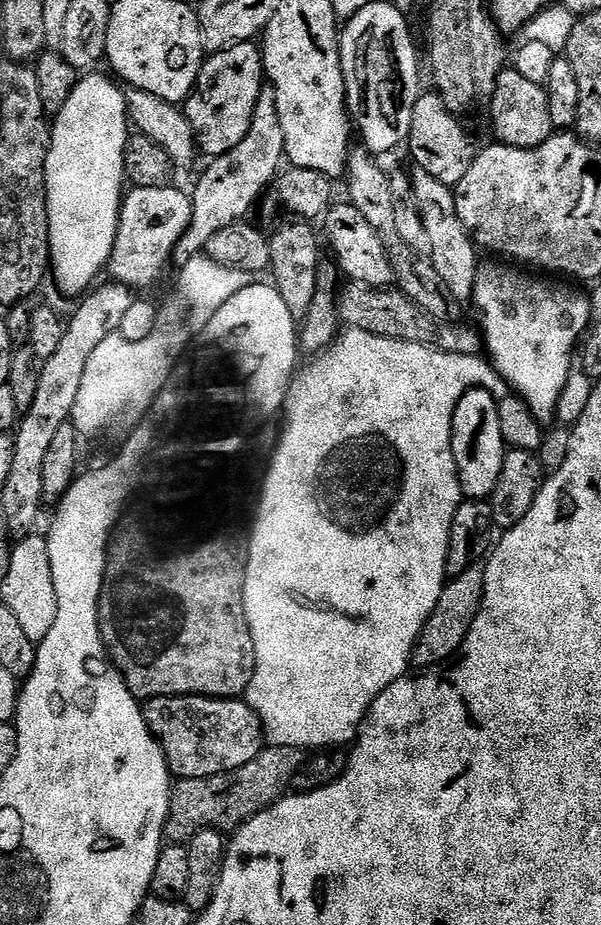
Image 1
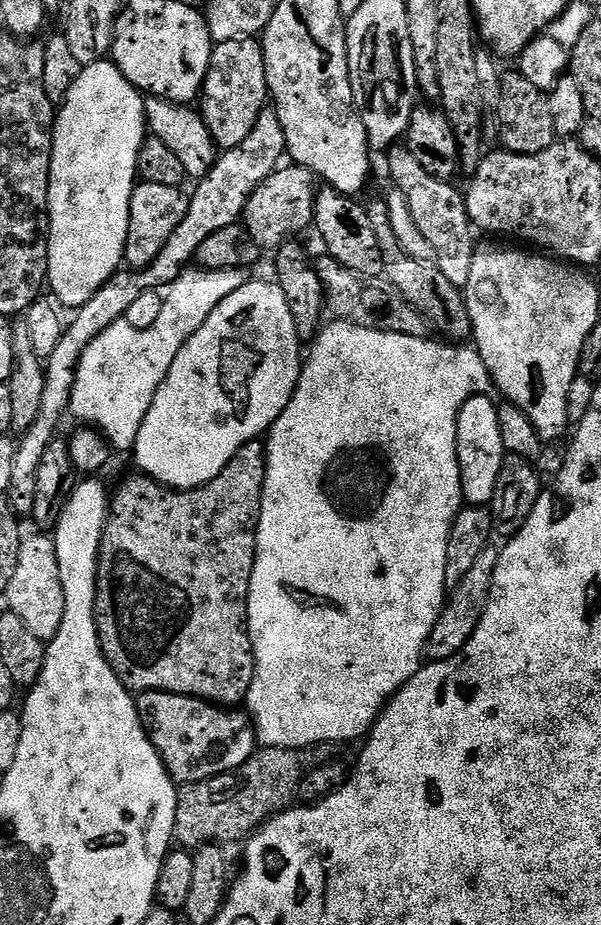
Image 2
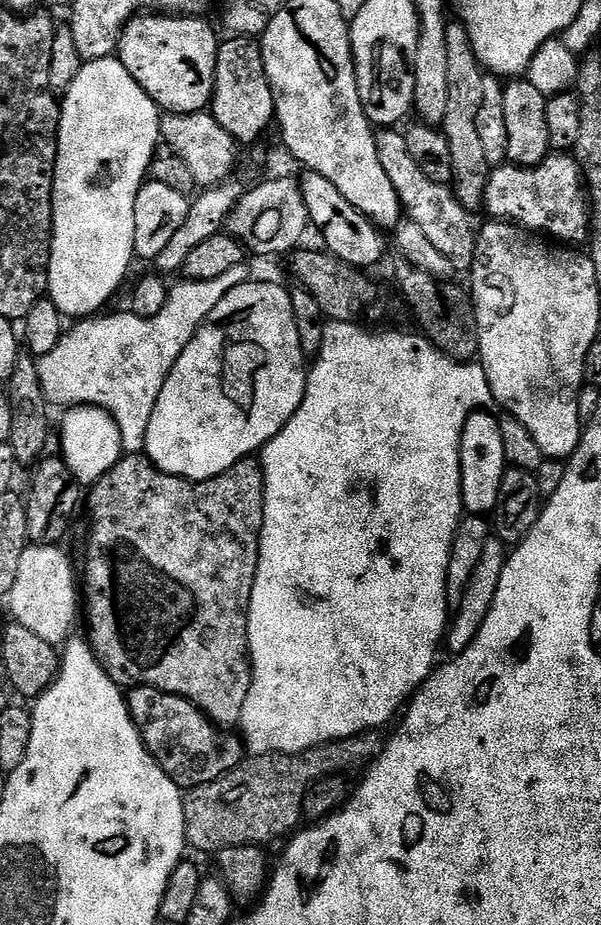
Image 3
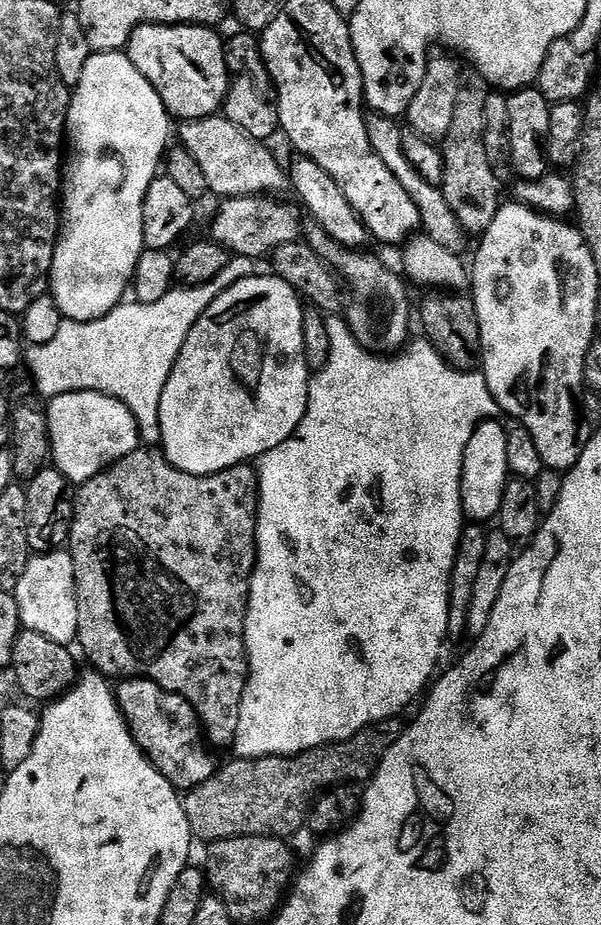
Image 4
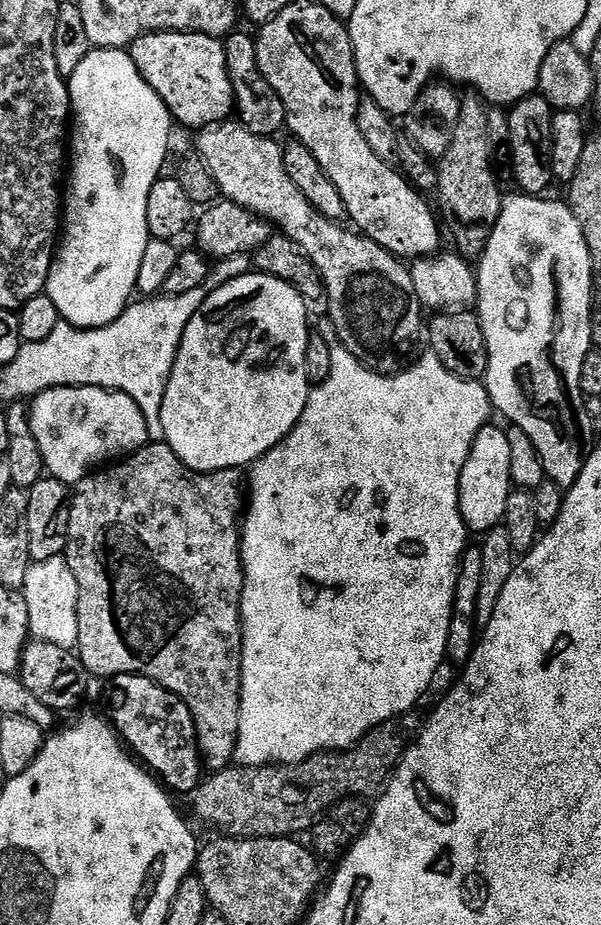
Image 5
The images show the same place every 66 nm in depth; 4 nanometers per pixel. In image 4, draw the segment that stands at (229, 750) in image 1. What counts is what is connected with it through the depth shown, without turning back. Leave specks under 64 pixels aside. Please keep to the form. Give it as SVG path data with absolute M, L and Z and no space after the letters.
M124 678L117 684L120 685L114 688L116 704L136 739L136 745L144 751L149 762L172 783L173 788L187 794L193 788L202 786L202 782L216 773L217 761L208 757L209 749L202 739L200 719L186 698L166 691L153 680Z

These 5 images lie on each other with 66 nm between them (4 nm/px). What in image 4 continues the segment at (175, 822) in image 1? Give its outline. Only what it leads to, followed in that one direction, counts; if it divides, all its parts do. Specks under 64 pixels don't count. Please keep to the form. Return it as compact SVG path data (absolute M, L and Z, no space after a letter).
M373 726L363 728L358 734L354 734L349 740L339 740L336 744L323 744L320 748L311 748L308 752L299 752L296 756L267 756L266 758L258 758L257 760L241 760L233 759L233 764L217 767L216 773L213 774L206 782L202 782L202 786L193 788L191 792L183 797L184 809L186 810L186 818L190 822L190 830L193 837L197 841L211 842L213 840L225 840L226 838L242 838L243 836L271 836L273 838L289 838L295 834L299 828L305 827L308 819L308 810L312 807L317 796L321 792L329 788L338 788L341 786L360 786L371 780L372 775L376 773L377 766L380 765L380 760L386 754L388 747L395 742L398 732L397 729L388 728L392 726Z

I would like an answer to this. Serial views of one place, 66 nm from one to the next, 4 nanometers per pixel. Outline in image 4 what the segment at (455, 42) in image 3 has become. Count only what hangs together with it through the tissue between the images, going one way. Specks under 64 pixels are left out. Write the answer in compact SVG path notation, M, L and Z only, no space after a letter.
M475 74L463 77L458 99L454 105L454 122L450 122L450 130L442 141L444 154L444 197L450 206L452 213L458 218L458 222L464 228L465 233L483 234L494 222L494 214L502 203L500 196L500 184L496 181L497 169L490 166L486 156L484 145L485 119L483 111L486 109L486 100L489 89L484 79Z

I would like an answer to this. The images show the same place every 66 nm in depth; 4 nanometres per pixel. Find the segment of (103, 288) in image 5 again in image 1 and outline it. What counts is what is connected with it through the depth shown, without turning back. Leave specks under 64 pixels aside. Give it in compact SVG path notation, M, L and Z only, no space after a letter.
M84 74L77 79L70 98L66 98L66 106L62 106L62 110L51 121L52 141L44 171L50 276L56 279L55 287L64 298L83 297L97 283L96 275L107 269L114 250L114 238L118 234L122 193L126 188L124 155L130 139L128 97L125 89L111 75L92 75L96 74Z

